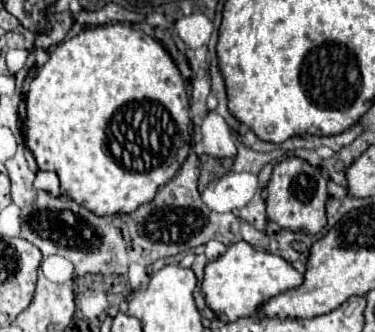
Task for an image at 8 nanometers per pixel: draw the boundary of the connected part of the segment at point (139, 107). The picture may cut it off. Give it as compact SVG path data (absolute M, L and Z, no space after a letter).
M104 24L104 26L90 26L84 28L78 36L60 42L58 46L50 48L50 58L44 66L36 68L36 74L28 86L26 92L26 120L24 120L24 136L26 146L34 154L36 164L40 170L52 170L60 178L60 188L66 196L70 196L80 206L88 208L90 212L98 216L112 216L122 212L134 212L138 206L150 202L158 188L172 180L172 176L178 172L176 154L184 146L184 130L188 130L190 118L188 118L188 96L186 96L186 82L176 68L170 54L164 50L164 46L154 40L152 36L144 34L142 30L134 30L128 24Z

